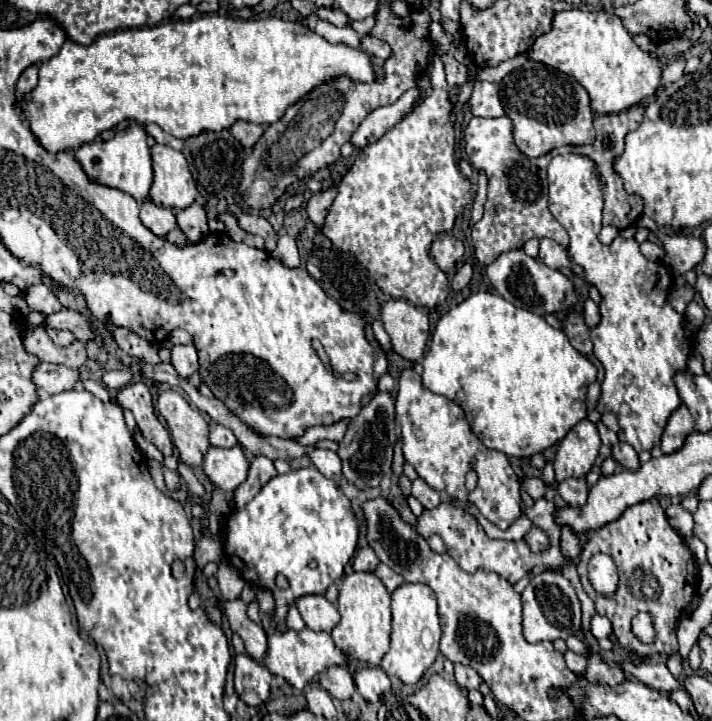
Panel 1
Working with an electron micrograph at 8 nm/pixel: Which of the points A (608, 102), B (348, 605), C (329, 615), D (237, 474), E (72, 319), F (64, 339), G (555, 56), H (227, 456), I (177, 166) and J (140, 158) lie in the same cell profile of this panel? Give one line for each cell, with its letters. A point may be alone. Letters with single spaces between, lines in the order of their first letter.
A G
B
C
D H
E
F
I
J

